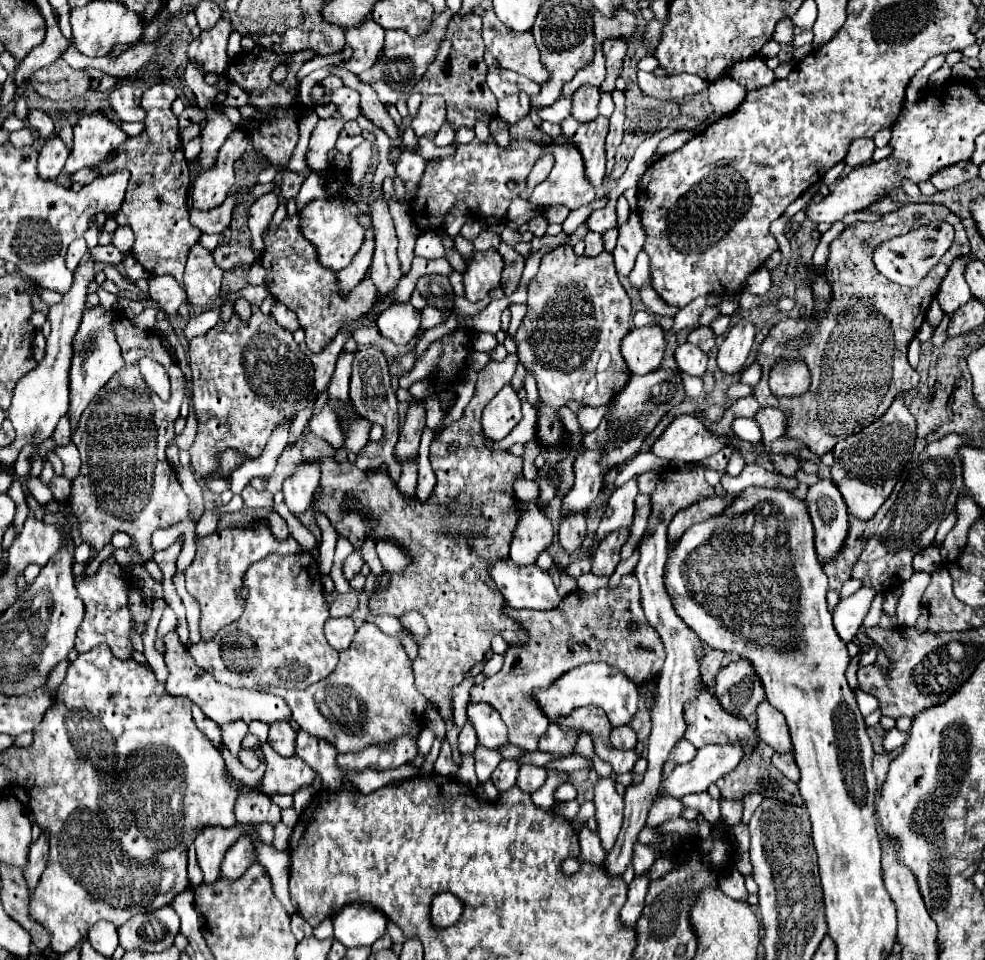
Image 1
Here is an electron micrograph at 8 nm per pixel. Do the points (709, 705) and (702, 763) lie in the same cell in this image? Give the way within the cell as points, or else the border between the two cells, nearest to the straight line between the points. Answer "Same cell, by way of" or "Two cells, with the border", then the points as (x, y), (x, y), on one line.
Two cells, with the border (697, 749), (701, 749), (706, 745), (743, 741), (746, 746), (746, 753)

